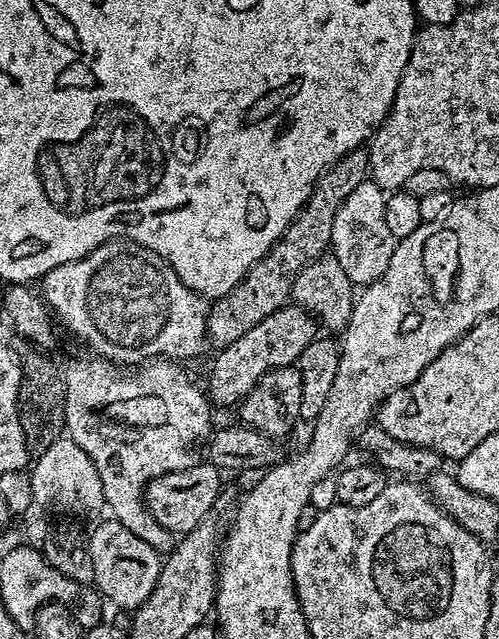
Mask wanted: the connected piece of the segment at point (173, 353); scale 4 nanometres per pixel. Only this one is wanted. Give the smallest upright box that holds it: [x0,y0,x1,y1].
[41,239,208,365]

